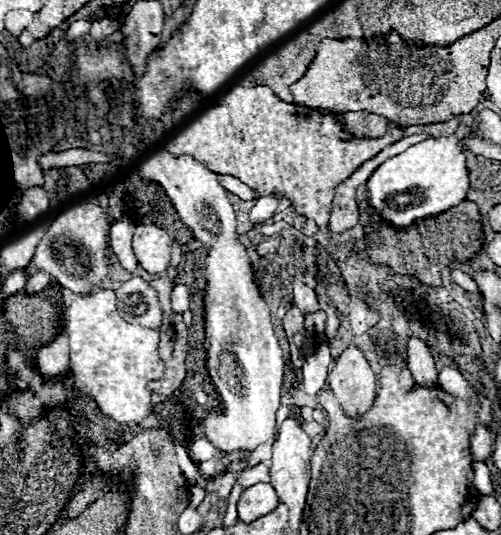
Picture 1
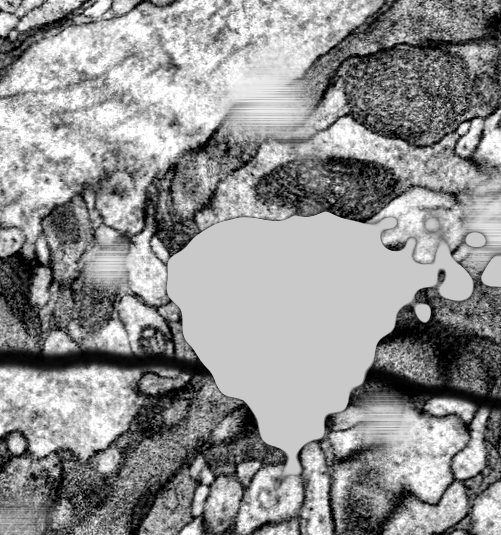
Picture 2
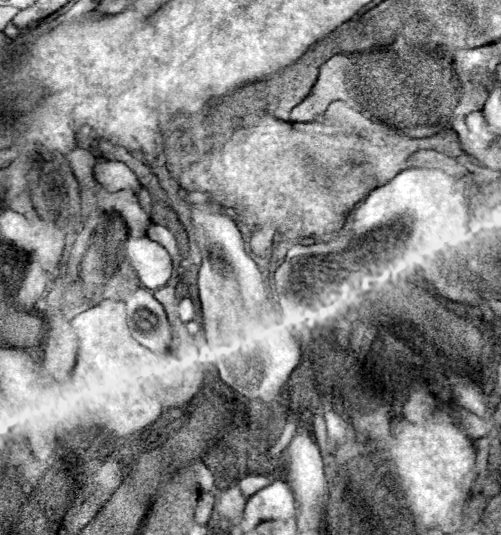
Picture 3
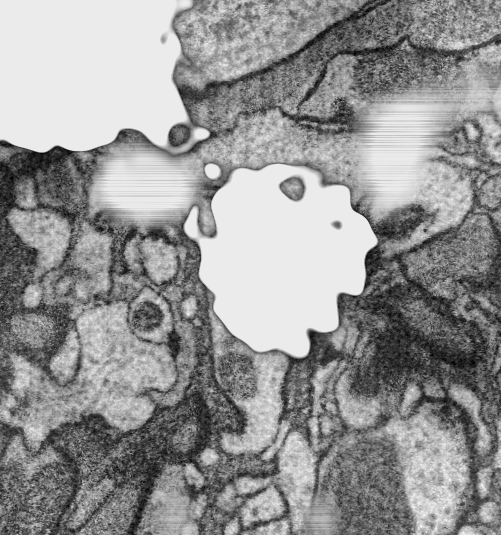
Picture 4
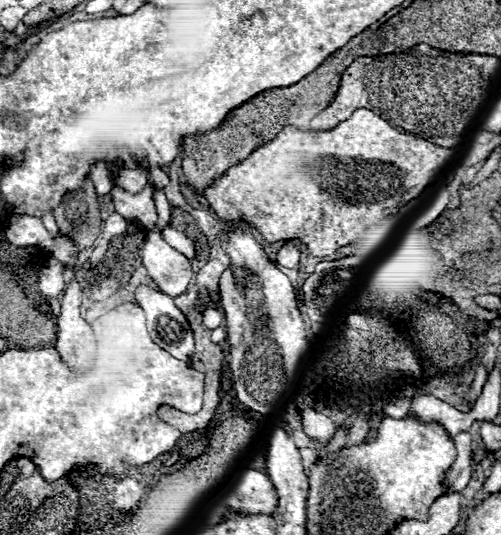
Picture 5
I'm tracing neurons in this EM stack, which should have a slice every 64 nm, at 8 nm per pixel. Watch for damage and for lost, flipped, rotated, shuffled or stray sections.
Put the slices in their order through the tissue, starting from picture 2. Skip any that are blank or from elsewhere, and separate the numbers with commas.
2, 5, 3, 4, 1

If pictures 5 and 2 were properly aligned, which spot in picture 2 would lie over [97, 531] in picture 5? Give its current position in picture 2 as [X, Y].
[79, 497]

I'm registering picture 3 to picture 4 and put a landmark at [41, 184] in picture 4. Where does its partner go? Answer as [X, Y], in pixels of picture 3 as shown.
[35, 187]

